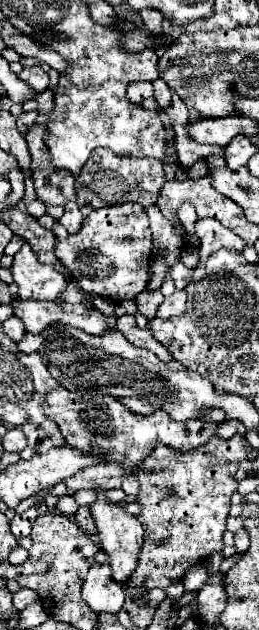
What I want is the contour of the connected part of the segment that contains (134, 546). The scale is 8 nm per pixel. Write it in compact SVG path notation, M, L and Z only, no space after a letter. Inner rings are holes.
M95 489L97 491L97 501L91 505L91 515L95 519L99 539L101 539L101 549L109 555L109 565L113 569L113 579L125 587L125 581L137 567L137 553L143 545L143 527L135 515L129 515L123 505L111 503L105 497L105 489Z

